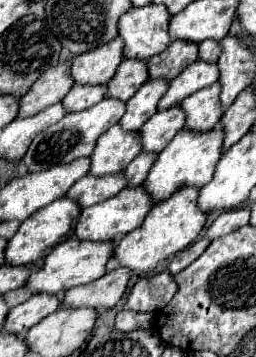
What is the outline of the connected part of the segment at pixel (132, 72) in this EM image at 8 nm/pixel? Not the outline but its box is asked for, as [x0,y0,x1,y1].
[105,59,147,101]

